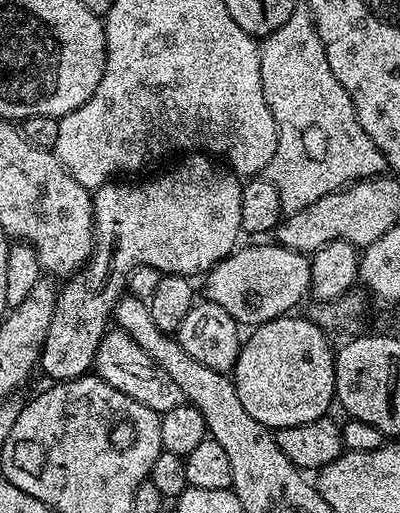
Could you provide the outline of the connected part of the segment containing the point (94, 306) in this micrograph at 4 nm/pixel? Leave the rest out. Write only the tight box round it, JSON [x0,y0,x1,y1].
[39,153,242,381]

